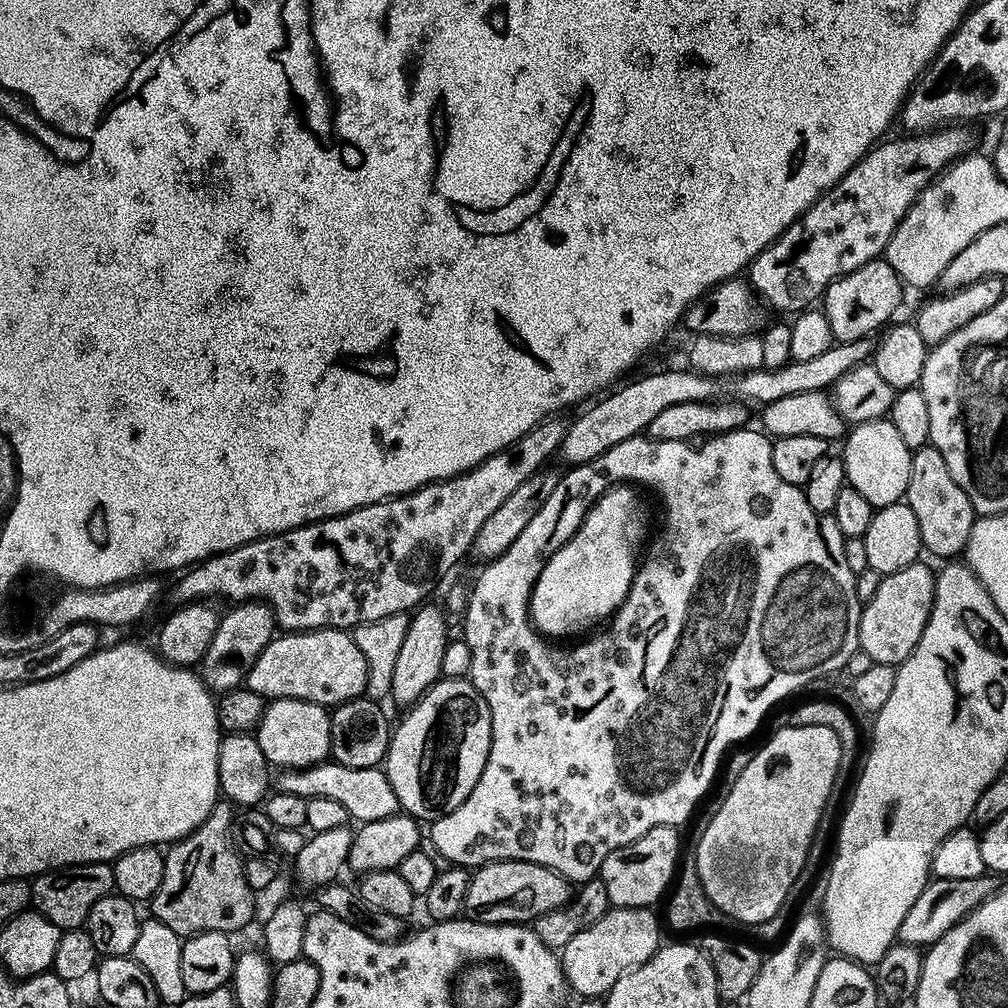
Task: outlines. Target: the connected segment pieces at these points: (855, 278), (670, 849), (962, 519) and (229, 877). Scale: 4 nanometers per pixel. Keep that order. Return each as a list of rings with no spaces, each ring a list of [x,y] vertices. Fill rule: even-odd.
[[[884,258],[866,262],[866,266],[858,266],[858,270],[845,276],[837,276],[822,297],[822,311],[830,322],[833,341],[854,342],[871,337],[871,332],[878,331],[895,314],[904,292],[906,288],[900,275]]]
[[[660,824],[642,834],[642,838],[606,854],[606,862],[602,862],[598,878],[606,882],[606,894],[610,894],[613,906],[647,908],[655,905],[655,900],[669,891],[674,880],[676,862],[682,851],[680,836],[676,832],[679,831],[675,827]]]
[[[925,446],[913,451],[906,503],[914,510],[914,518],[918,518],[920,542],[927,551],[929,548],[936,556],[948,556],[944,558],[956,558],[963,553],[978,514],[972,509],[970,498],[962,494],[962,486],[954,482],[946,458],[936,448]]]
[[[217,802],[190,835],[175,841],[164,852],[162,886],[150,901],[151,915],[166,922],[181,938],[206,930],[236,934],[256,912],[257,893],[246,882],[244,860],[229,836],[234,827],[232,811],[231,803]]]

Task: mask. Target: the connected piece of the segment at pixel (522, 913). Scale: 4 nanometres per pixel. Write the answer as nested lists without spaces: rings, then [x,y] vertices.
[[[495,860],[471,873],[463,915],[483,924],[528,924],[536,917],[561,908],[570,899],[570,884],[546,866],[521,860]]]

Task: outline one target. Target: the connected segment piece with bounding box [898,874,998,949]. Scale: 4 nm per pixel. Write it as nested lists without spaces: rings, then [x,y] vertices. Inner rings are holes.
[[[985,874],[978,878],[950,878],[949,880],[929,879],[928,885],[918,894],[914,906],[910,906],[906,918],[902,918],[901,944],[913,944],[918,949],[937,944],[962,918],[966,918],[982,902],[986,902],[998,891],[997,877]]]

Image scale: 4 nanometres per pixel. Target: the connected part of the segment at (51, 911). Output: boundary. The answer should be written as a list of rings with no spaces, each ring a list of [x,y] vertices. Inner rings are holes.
[[[94,862],[93,864],[71,864],[65,868],[51,868],[49,872],[41,872],[31,881],[31,907],[40,912],[54,926],[62,930],[84,928],[94,902],[98,898],[113,895],[116,883],[111,863]]]

